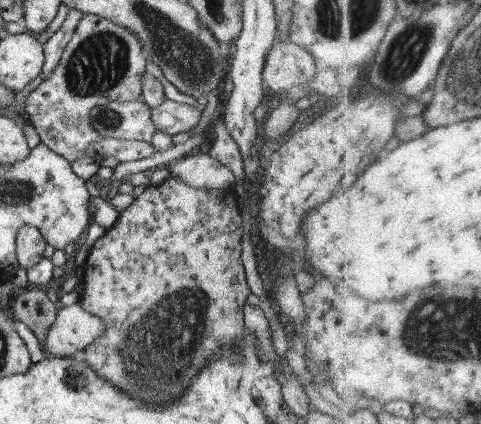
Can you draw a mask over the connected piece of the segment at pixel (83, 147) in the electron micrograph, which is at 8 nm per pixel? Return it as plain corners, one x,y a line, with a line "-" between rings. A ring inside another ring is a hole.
81,16
71,40
57,60
53,74
41,81
25,100
25,114
36,130
40,143
67,162
83,158
97,161
115,158
120,163
151,156
154,149
148,142
105,138
99,136
89,124
89,110
94,106
112,100
140,99
145,60
142,46
132,32
100,16

